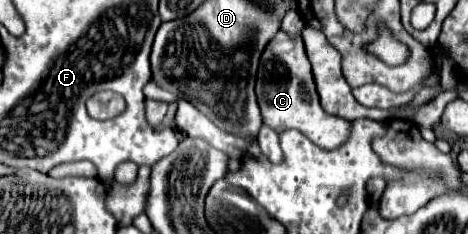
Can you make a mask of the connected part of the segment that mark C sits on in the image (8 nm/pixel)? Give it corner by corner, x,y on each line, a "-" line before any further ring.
282,29
274,35
262,53
256,79
256,95
262,111
262,123
266,123
276,133
282,133
284,129
298,129
310,141
328,151
338,147
340,141
344,143
350,133
350,121
328,115
322,109
302,39
288,37

